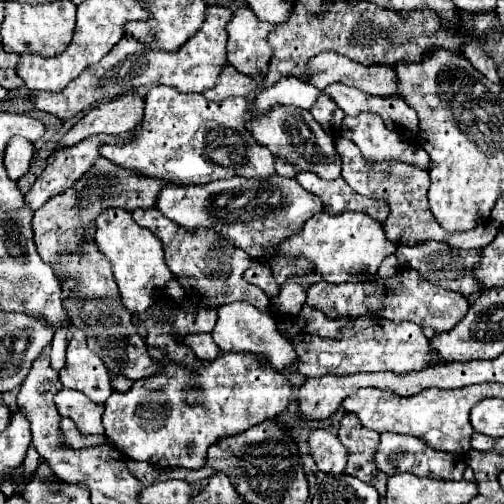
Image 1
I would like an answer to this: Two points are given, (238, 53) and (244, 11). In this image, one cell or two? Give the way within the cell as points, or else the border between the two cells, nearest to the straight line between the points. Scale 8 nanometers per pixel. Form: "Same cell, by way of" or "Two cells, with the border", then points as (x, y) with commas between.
Same cell, by way of (243, 55), (243, 44)

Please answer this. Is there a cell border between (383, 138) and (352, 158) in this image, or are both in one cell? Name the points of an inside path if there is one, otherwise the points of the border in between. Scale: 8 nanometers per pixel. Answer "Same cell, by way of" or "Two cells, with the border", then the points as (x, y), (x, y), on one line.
Two cells, with the border (340, 137), (352, 140), (353, 144), (356, 144), (361, 149), (363, 156), (367, 160), (384, 162), (385, 160), (395, 159), (400, 161)

